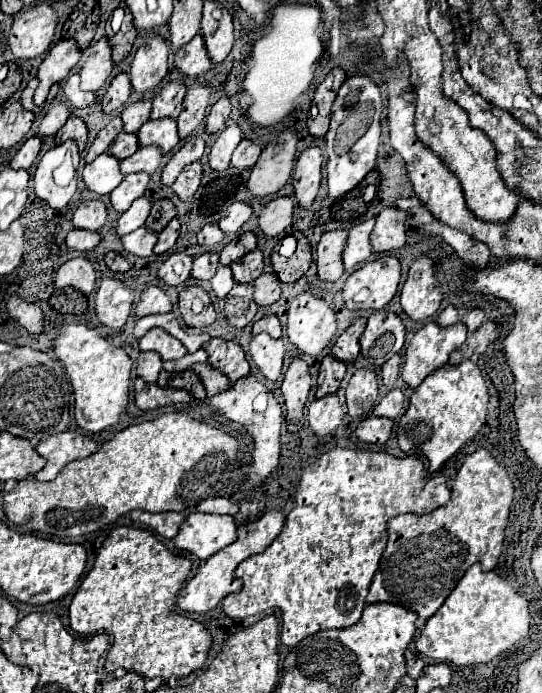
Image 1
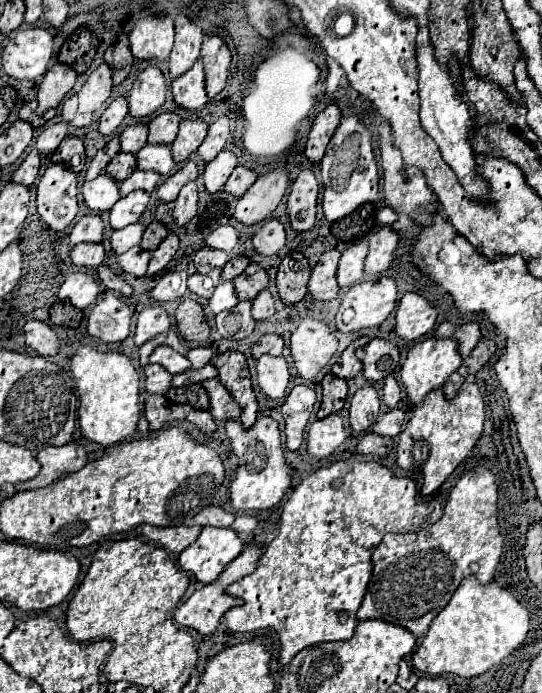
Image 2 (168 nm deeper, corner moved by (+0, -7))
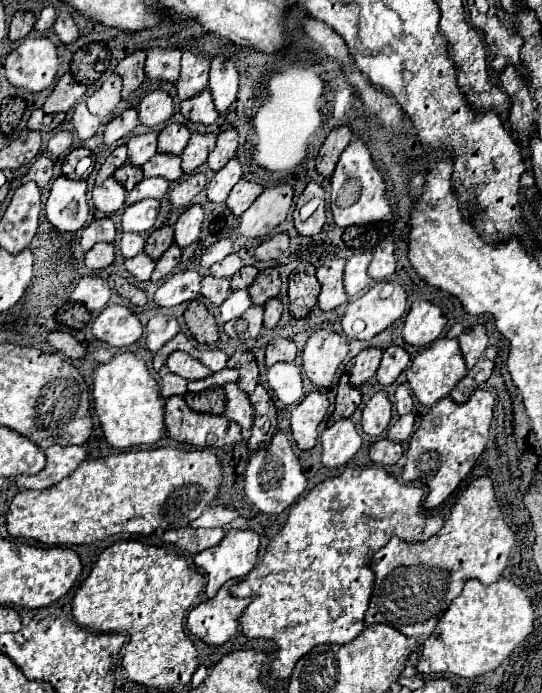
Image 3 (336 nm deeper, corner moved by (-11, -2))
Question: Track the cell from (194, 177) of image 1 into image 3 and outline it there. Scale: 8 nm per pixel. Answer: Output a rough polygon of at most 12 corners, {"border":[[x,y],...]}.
{"border":[[187,207],[175,223],[175,243],[191,245],[199,237],[203,207]]}

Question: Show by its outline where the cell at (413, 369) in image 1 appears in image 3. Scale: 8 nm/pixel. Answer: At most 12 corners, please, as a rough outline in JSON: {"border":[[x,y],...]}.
{"border":[[435,339],[407,369],[421,405],[467,375],[459,343]]}

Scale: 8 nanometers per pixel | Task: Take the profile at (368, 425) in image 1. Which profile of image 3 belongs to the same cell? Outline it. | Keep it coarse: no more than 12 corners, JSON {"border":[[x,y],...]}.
{"border":[[379,439],[369,449],[375,463],[397,463],[403,447]]}

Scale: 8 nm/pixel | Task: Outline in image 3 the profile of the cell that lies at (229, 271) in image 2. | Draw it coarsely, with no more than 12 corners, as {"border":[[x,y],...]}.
{"border":[[253,265],[241,267],[231,277],[231,289],[247,289],[255,279]]}

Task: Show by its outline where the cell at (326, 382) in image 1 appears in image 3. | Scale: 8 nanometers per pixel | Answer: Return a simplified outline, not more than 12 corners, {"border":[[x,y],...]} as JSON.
{"border":[[343,373],[337,383],[333,419],[351,417],[361,391]]}

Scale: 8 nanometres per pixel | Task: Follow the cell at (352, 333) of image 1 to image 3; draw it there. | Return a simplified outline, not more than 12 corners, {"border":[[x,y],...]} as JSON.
{"border":[[379,347],[363,349],[347,363],[351,385],[371,379],[381,363]]}

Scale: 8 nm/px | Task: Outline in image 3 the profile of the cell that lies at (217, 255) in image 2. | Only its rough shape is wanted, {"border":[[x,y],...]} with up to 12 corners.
{"border":[[231,253],[211,265],[211,275],[233,277],[243,261]]}

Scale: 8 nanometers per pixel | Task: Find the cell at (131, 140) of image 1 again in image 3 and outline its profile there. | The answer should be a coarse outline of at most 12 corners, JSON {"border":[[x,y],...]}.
{"border":[[125,163],[113,173],[127,191],[143,179],[141,167]]}

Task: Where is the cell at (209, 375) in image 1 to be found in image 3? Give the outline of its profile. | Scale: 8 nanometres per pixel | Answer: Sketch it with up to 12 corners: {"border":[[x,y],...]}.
{"border":[[225,383],[225,415],[243,429],[253,425],[253,407],[237,383]]}

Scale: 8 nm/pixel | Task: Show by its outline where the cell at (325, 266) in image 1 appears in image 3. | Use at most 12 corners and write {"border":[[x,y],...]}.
{"border":[[345,259],[317,269],[319,307],[329,311],[347,301]]}

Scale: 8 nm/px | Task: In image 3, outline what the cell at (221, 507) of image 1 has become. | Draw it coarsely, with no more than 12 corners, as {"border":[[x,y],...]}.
{"border":[[223,505],[207,509],[191,527],[223,527],[239,513]]}

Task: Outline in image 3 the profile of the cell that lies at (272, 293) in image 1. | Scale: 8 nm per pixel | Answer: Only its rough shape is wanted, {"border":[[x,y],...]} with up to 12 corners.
{"border":[[279,297],[265,303],[265,329],[273,329],[283,313]]}

